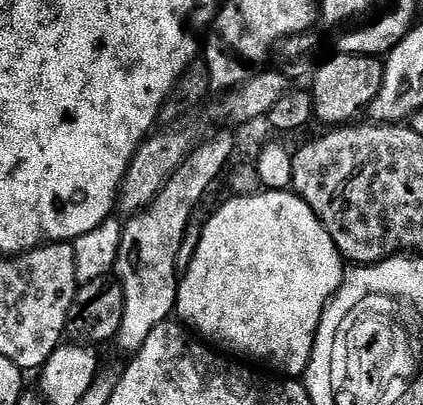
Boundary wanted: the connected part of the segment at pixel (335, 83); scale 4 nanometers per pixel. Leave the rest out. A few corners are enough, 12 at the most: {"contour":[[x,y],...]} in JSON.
{"contour":[[334,53],[312,75],[316,121],[349,124],[381,91],[382,59]]}

